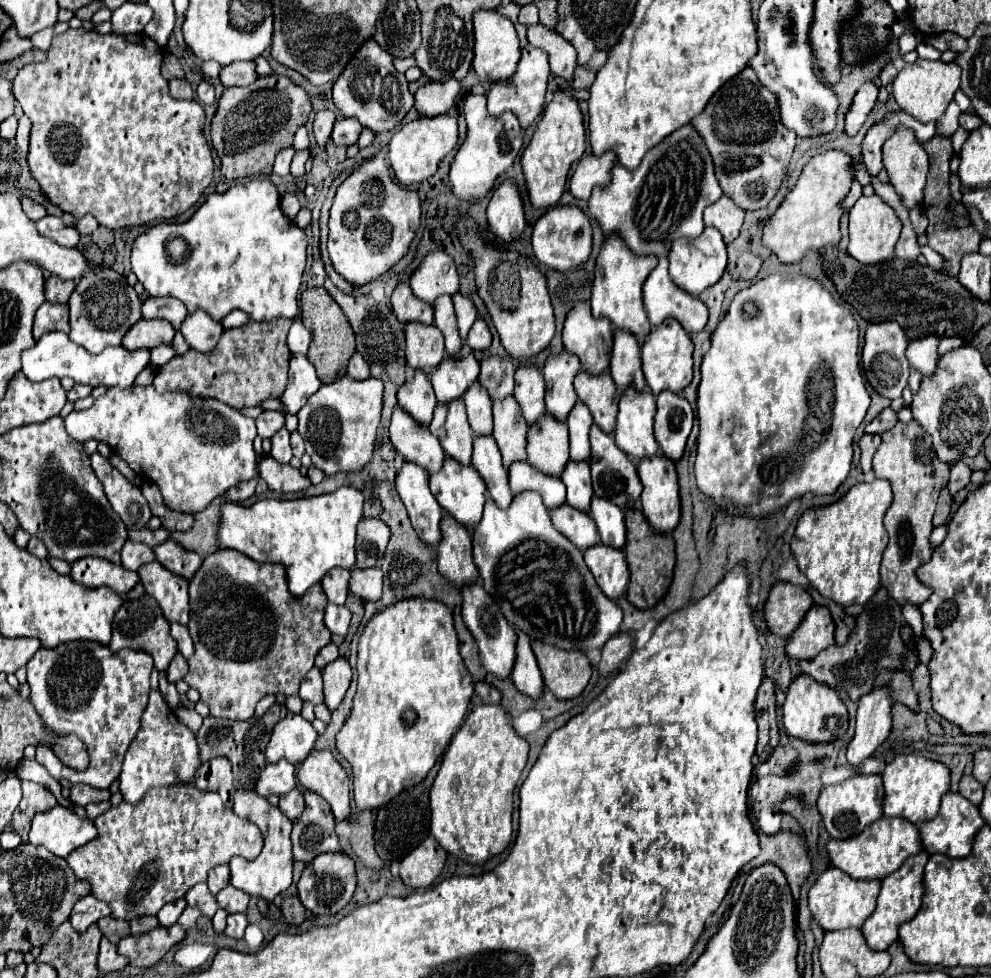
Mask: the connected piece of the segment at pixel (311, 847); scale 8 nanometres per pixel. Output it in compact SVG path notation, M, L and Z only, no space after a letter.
M305 792L305 812L293 822L293 860L309 864L319 854L337 852L335 818L329 804L315 792Z

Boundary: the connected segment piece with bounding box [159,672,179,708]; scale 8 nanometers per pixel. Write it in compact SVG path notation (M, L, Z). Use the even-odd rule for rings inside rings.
M159 672L159 690L163 694L163 698L167 700L167 704L171 708L177 708L179 704L179 692L175 690L175 684L169 684L167 678L165 678L165 672Z

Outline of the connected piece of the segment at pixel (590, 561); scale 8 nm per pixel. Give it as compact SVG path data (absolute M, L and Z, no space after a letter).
M597 544L595 548L589 548L589 552L585 552L585 562L593 572L601 592L605 592L605 596L617 602L629 584L629 568L625 562L625 554L621 550Z

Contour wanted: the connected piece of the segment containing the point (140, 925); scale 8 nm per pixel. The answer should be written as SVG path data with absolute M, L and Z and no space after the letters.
M143 916L143 918L131 920L129 926L131 926L131 934L137 936L137 934L141 934L141 932L149 932L151 928L157 928L159 922L157 922L155 916Z

